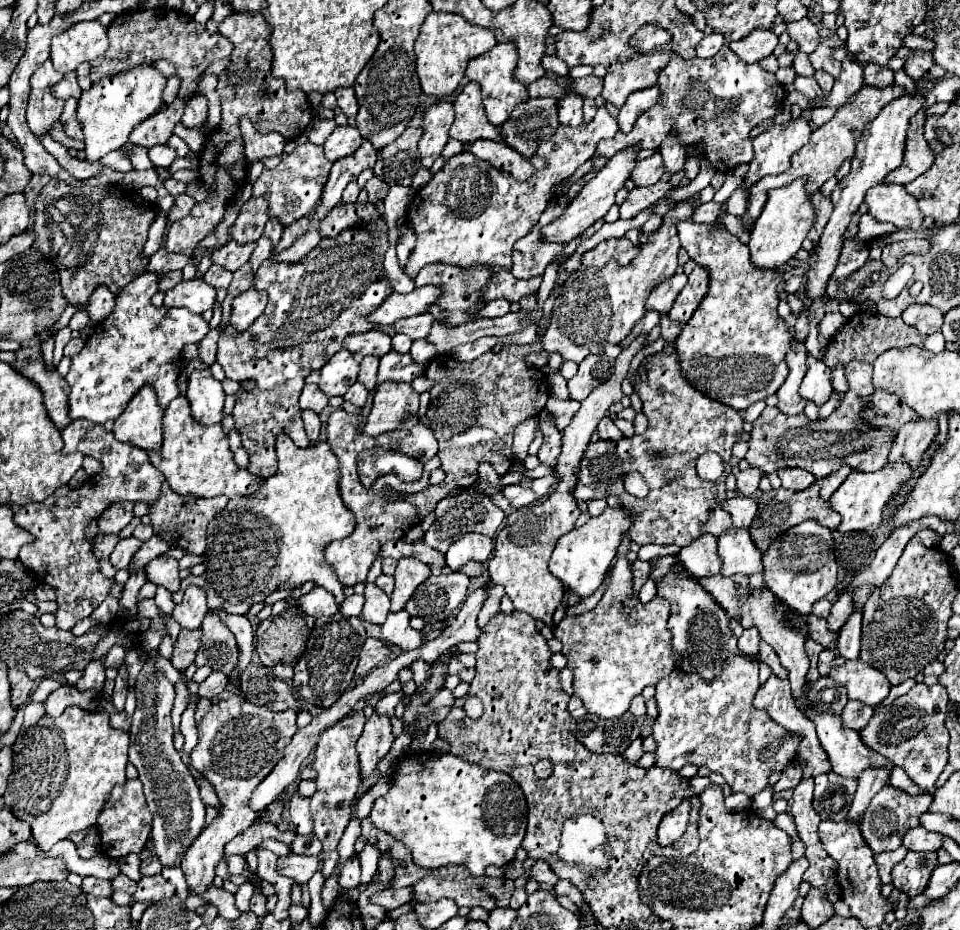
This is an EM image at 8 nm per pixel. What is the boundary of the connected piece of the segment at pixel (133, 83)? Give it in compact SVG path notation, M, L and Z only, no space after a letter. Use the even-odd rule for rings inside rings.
M144 64L128 72L106 76L98 80L88 92L82 92L82 98L78 100L78 122L84 130L86 162L96 162L108 152L126 144L130 130L160 108L164 84L166 78Z

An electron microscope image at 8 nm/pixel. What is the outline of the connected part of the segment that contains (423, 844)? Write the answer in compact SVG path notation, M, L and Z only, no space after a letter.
M408 752L396 762L394 770L396 770L396 776L392 780L392 786L390 786L388 794L374 800L374 806L372 806L372 812L370 812L368 818L378 830L384 830L390 836L394 836L396 840L400 840L402 844L406 844L406 848L410 848L410 852L412 852L412 860L414 860L416 866L420 866L420 868L440 868L440 866L446 866L446 864L464 864L470 870L472 876L484 876L484 870L490 864L506 866L508 862L514 860L514 854L520 848L524 832L526 832L526 800L524 800L524 794L522 794L520 786L510 776L506 776L504 772L496 772L496 770L484 770L478 764L470 764L470 762L458 758L450 752L448 754L432 754L432 752L414 752L412 754L412 752Z

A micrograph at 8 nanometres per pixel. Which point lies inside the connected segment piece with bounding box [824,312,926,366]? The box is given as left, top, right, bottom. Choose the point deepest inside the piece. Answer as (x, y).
(864, 337)

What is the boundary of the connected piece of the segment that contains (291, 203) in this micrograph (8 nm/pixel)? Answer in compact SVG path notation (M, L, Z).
M306 142L302 146L296 146L292 154L282 154L282 160L274 170L264 168L258 182L254 182L252 196L254 198L264 196L268 202L268 216L280 220L282 226L290 226L292 222L300 220L304 214L310 214L316 210L318 200L326 186L330 168L332 168L332 162L324 158L322 148L318 148L312 142Z

